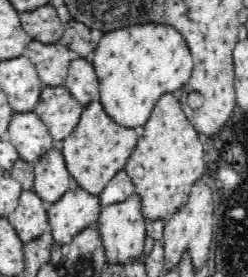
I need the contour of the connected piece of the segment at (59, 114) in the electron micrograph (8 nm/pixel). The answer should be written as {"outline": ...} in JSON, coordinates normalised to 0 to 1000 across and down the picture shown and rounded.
{"outline":[[[173,307],[137,408],[190,451],[226,516],[294,484],[335,412],[331,379],[262,310]]]}

